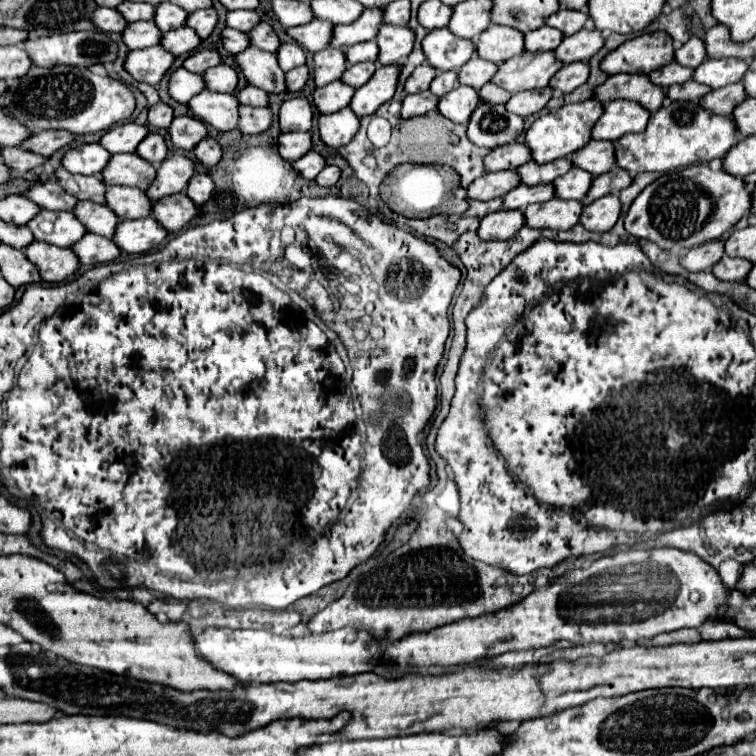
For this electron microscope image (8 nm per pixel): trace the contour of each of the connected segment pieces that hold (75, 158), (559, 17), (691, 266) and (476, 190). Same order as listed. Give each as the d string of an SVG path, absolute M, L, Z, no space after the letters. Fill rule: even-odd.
M82 144L70 150L62 166L72 174L100 174L110 160L110 152L102 144Z
M558 10L554 16L548 18L548 26L552 28L560 28L566 36L578 32L584 28L588 20L588 12L586 10Z
M716 240L716 242L706 242L702 246L692 248L684 260L682 266L690 272L706 272L710 270L720 258L724 256L724 242Z
M502 170L502 172L488 172L476 178L468 186L468 198L472 200L492 200L498 196L506 196L512 188L520 186L520 174L516 170Z

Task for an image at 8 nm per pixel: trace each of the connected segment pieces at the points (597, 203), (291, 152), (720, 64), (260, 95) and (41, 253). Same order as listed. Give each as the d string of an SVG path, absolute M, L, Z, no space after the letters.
M608 194L604 198L594 200L590 206L586 206L580 222L584 228L592 232L606 232L616 224L620 212L622 212L620 198L616 194Z
M310 132L280 134L278 150L280 150L280 156L284 156L284 160L296 162L300 156L312 150L312 134Z
M706 58L694 72L694 80L710 88L722 88L740 82L748 70L748 62L740 58Z
M246 86L242 92L238 92L238 100L240 104L248 104L248 106L256 106L256 108L266 108L268 102L268 94L256 86Z
M32 242L26 248L26 256L32 264L36 264L42 280L54 284L72 278L80 266L78 256L70 248L56 248L54 244L44 242Z

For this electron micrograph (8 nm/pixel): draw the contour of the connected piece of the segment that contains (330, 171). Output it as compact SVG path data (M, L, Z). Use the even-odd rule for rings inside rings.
M326 166L318 176L316 182L320 186L334 186L340 180L340 168L338 166Z

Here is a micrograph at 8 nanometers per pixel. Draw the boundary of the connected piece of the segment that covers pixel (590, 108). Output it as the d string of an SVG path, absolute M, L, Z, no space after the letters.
M588 98L588 100L576 102L576 104L566 104L566 106L558 108L556 112L548 112L548 114L540 116L526 132L526 144L532 150L532 158L538 164L546 164L546 162L552 162L556 158L564 158L564 156L576 152L578 148L582 148L584 144L590 142L592 126L602 116L602 112L604 112L604 104L596 98Z

